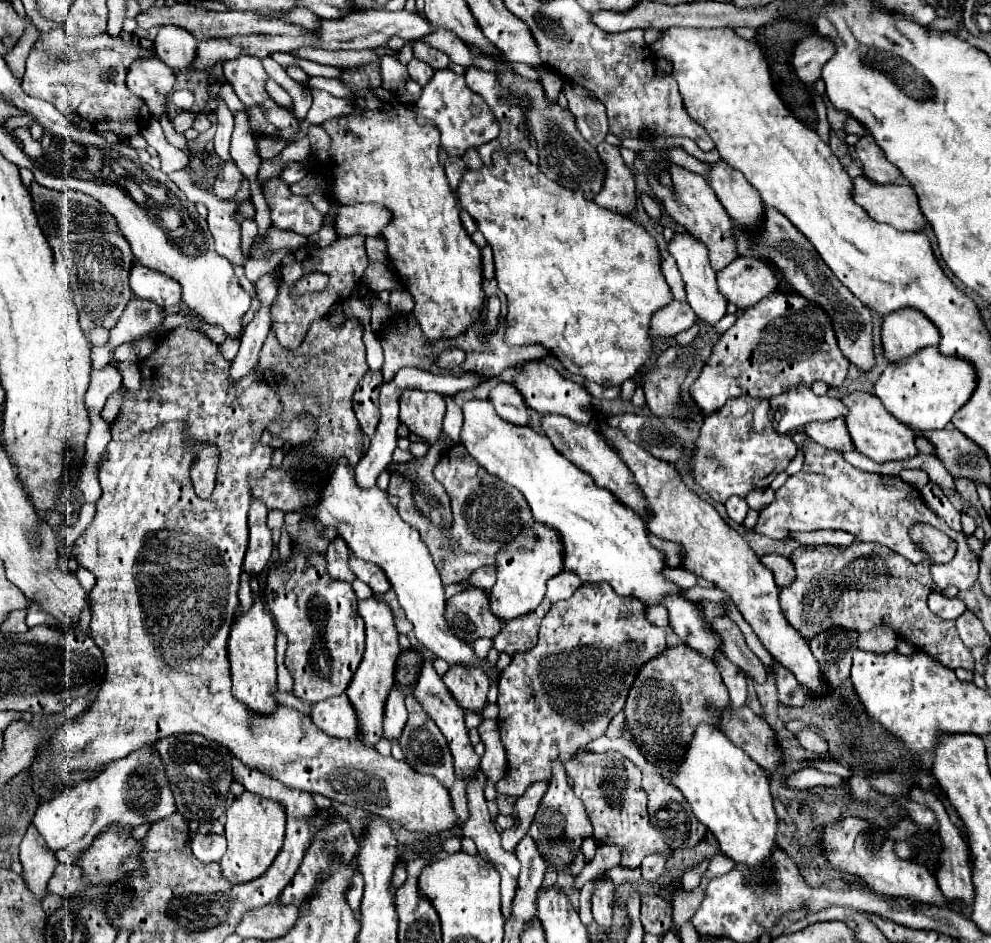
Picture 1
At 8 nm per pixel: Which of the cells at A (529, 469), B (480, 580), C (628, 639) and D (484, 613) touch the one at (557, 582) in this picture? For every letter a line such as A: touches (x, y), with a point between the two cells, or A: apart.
A: touches (576, 574)
B: apart
C: touches (570, 596)
D: apart

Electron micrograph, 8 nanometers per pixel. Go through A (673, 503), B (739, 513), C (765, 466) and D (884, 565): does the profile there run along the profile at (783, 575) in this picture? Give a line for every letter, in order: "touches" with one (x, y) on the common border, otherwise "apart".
A: touches (771, 572)
B: apart
C: apart
D: touches (795, 573)

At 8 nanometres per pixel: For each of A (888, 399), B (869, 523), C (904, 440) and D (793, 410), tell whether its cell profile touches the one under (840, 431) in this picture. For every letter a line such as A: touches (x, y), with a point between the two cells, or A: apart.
A: apart
B: touches (824, 446)
C: touches (848, 432)
D: touches (822, 420)

